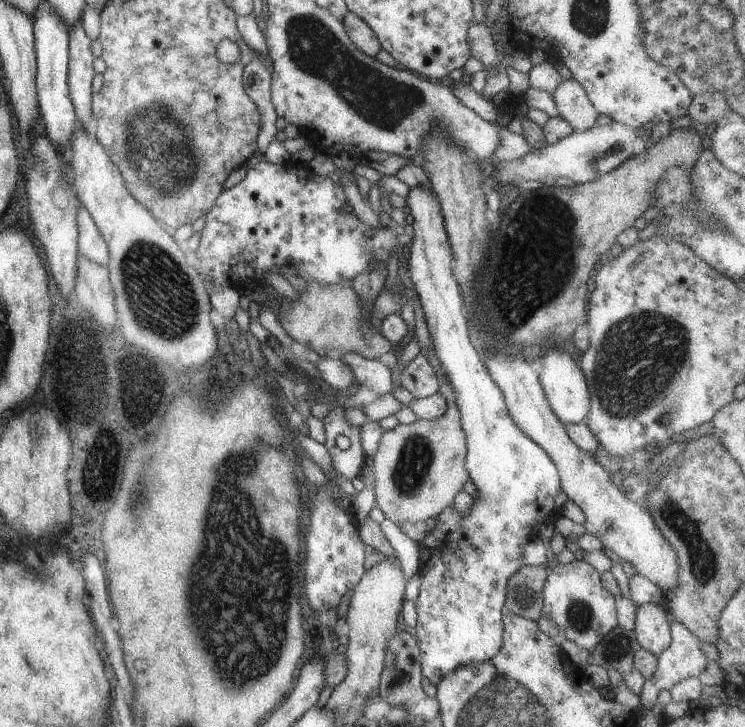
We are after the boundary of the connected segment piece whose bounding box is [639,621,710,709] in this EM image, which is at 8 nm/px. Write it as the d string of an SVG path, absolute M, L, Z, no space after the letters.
M672 621L671 624L671 641L669 645L657 656L657 665L654 674L645 680L643 689L639 696L644 709L652 709L658 703L658 693L663 688L670 690L675 684L689 679L690 677L698 677L706 670L709 660L706 659L704 651L700 649L701 640L690 632L688 627L678 621Z

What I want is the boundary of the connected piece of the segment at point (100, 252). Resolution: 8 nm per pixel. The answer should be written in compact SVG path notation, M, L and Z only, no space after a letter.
M84 206L79 209L77 225L79 230L79 254L96 261L96 264L106 266L109 260L107 242Z

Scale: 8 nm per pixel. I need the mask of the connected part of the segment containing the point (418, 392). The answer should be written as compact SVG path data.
M421 352L404 368L400 380L414 399L429 397L440 388L434 368Z

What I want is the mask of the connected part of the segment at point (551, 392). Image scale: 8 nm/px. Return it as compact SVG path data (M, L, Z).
M553 345L546 347L546 349L548 351L539 358L541 364L539 379L554 414L564 425L586 421L591 405L591 390L588 388L585 374L580 368L578 360Z

